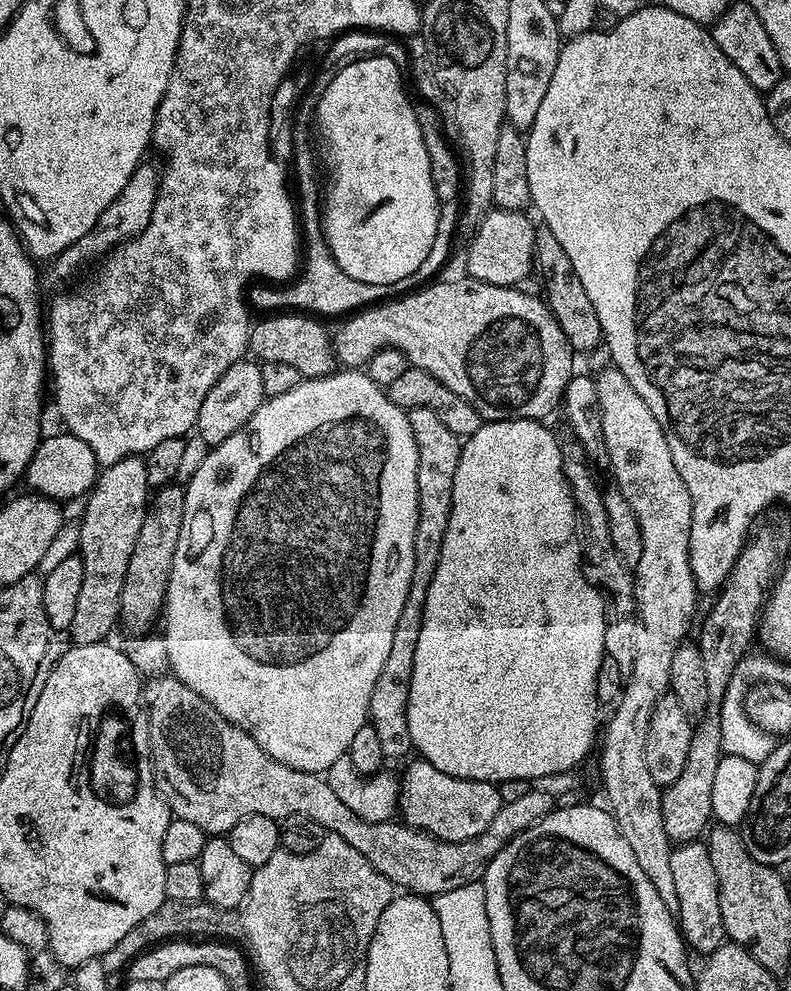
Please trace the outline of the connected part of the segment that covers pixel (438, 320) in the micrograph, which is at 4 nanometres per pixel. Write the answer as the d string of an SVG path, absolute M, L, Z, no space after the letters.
M463 278L464 280L448 280L445 284L429 283L427 286L416 288L399 298L389 299L387 302L381 302L375 306L369 306L363 310L357 311L355 314L349 315L343 321L337 332L334 332L332 341L332 351L336 354L336 359L345 369L360 370L369 362L370 358L374 358L374 354L378 354L383 348L396 348L408 359L409 365L414 368L426 370L434 378L438 378L438 382L442 382L442 386L450 386L450 390L454 390L454 394L458 394L458 398L466 398L466 402L470 402L470 406L474 406L474 410L478 410L478 414L485 421L490 420L539 420L543 421L544 416L548 416L552 411L557 411L564 398L566 386L572 380L574 369L572 369L572 359L574 353L572 347L568 345L566 334L562 334L562 326L558 324L552 316L552 311L548 309L547 303L539 295L531 296L528 292L520 292L519 287L513 286L494 286L490 282L482 282L481 280L473 280L471 278Z

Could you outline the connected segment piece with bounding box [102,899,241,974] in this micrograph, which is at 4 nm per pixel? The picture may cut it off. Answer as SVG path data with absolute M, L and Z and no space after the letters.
M165 899L162 906L158 906L158 910L154 910L154 914L150 914L150 918L142 918L142 922L138 922L138 926L134 926L134 930L129 930L115 946L110 946L110 950L106 950L106 954L102 958L104 968L110 974L116 972L123 973L128 965L136 959L137 956L147 952L150 948L155 948L157 944L165 943L169 940L177 938L232 938L232 936L241 931L240 912L230 908L219 908L207 902L195 904L194 902L174 902Z

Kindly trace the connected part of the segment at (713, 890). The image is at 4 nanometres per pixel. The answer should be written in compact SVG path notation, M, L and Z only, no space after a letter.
M699 839L677 843L670 854L670 871L674 877L674 894L678 894L678 910L674 915L680 925L680 935L693 953L696 951L700 958L707 958L726 940L722 905L718 903L718 878L714 875L707 843Z

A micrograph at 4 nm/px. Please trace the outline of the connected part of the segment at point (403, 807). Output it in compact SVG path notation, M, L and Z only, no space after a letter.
M423 758L402 772L400 782L399 815L403 823L428 832L446 842L466 842L482 834L494 822L494 814L500 809L500 790L495 783L487 780L463 780L450 774L442 774Z

